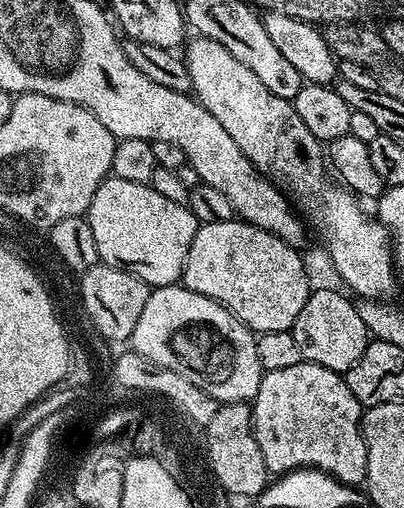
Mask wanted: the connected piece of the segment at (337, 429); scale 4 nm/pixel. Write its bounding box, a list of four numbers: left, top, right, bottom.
[250,361,368,488]

